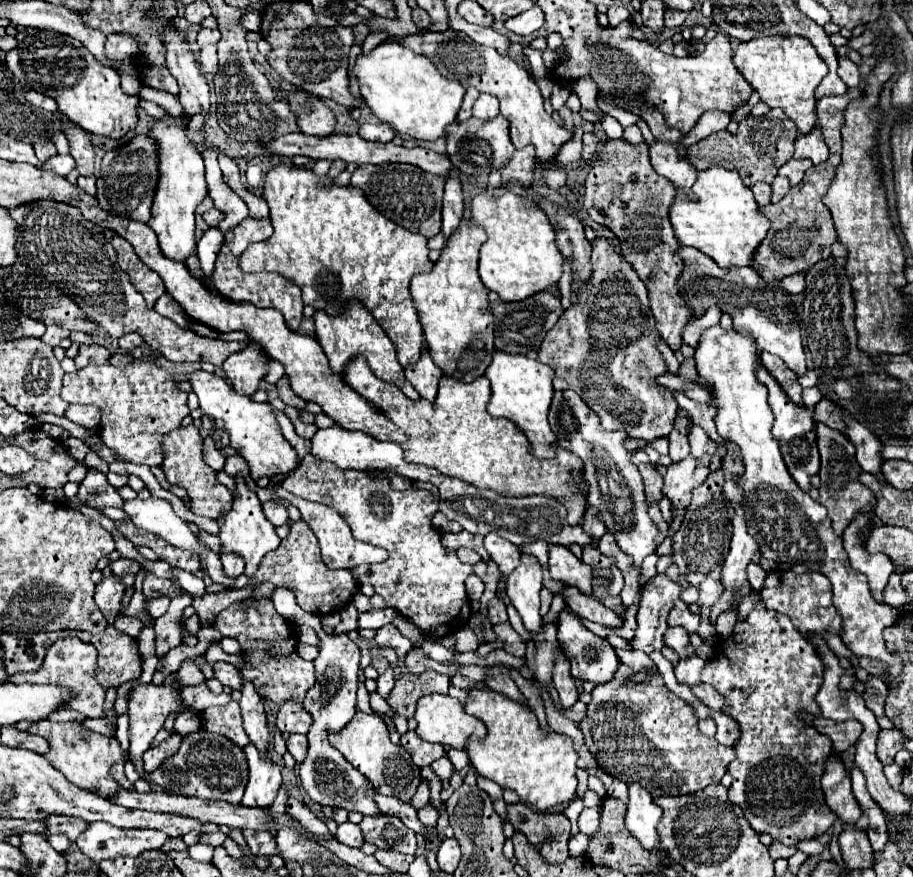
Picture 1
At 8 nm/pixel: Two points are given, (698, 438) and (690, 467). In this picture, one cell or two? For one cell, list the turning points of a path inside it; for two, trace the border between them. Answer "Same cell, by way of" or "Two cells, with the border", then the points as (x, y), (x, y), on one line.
Two cells, with the border (691, 454), (692, 457), (697, 458), (703, 457), (704, 455), (708, 454), (711, 457), (709, 466), (711, 470)

